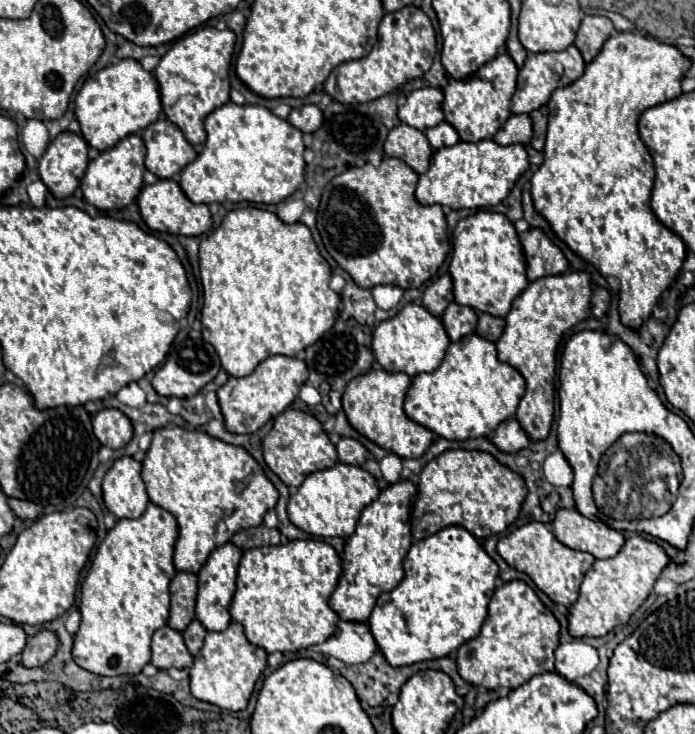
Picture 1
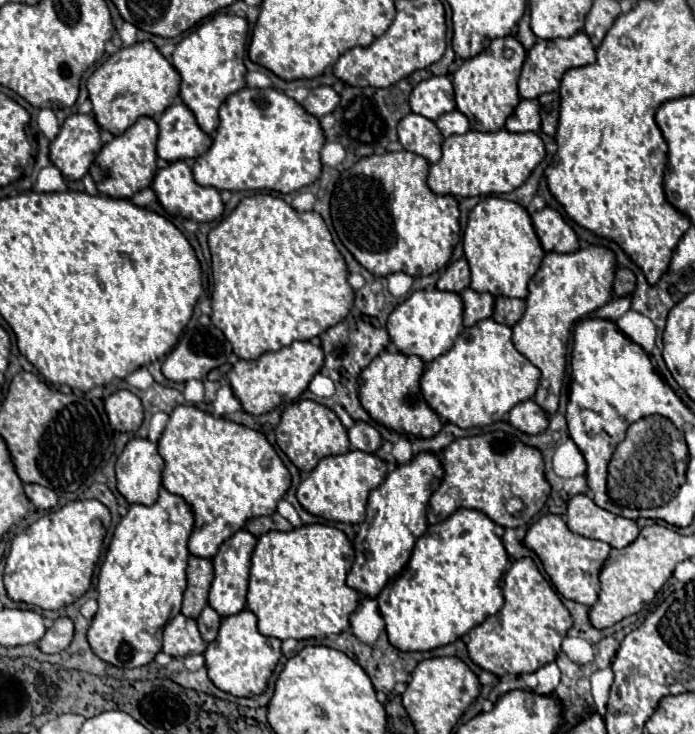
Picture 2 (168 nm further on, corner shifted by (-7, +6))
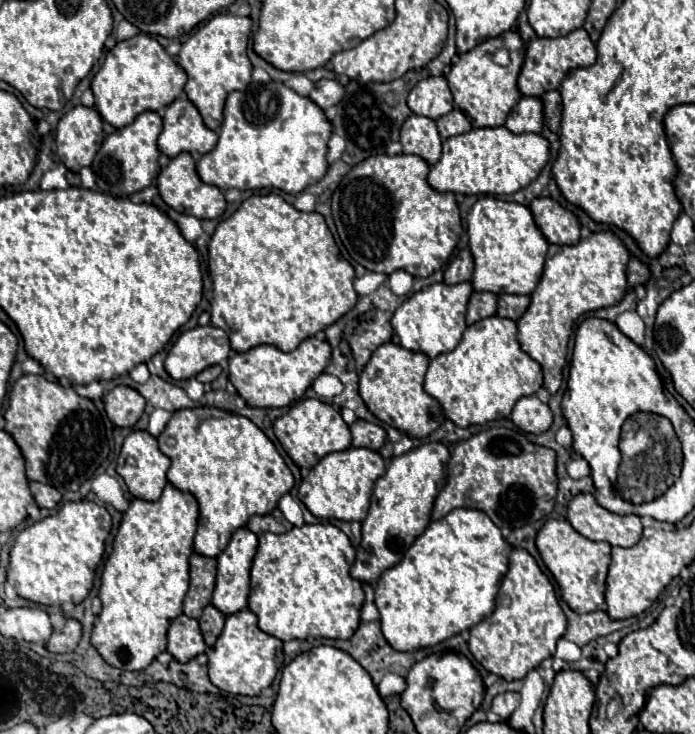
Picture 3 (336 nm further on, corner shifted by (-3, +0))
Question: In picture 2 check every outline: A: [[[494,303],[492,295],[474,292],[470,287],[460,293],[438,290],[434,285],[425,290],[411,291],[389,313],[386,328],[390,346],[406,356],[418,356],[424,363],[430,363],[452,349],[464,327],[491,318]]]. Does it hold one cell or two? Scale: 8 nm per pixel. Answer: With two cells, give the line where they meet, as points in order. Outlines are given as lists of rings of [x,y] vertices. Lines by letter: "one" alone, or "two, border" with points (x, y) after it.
A: two, border (459, 293), (462, 302), (462, 323), (465, 326)

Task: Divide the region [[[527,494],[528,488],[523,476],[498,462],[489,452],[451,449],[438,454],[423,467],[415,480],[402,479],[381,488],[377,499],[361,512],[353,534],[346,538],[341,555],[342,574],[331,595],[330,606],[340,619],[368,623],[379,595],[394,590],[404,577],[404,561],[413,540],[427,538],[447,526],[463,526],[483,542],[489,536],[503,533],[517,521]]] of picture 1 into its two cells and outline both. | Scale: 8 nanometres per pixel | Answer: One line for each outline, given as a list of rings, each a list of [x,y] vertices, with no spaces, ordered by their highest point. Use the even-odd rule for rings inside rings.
[[[446,450],[423,467],[415,483],[418,493],[412,506],[413,540],[427,538],[447,526],[463,526],[483,542],[517,521],[528,494],[521,474],[481,450]]]
[[[399,480],[381,488],[377,499],[361,512],[353,534],[346,538],[341,555],[342,574],[330,598],[330,606],[340,619],[368,623],[379,595],[394,590],[401,582],[404,561],[413,543],[412,506],[417,493],[415,480]]]

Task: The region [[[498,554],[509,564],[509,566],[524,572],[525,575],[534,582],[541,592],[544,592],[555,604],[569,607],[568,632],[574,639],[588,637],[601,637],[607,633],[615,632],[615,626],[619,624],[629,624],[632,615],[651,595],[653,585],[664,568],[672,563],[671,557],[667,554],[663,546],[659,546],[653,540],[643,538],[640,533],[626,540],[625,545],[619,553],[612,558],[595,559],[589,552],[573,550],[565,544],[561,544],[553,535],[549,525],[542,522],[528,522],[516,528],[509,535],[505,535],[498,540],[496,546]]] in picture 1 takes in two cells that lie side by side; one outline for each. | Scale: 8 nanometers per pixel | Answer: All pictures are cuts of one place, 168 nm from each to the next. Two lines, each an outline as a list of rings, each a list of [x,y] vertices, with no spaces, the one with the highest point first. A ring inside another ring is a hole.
[[[537,521],[523,524],[509,535],[501,537],[496,548],[498,554],[509,566],[529,576],[535,586],[551,601],[569,608],[579,599],[583,577],[595,562],[594,556],[589,552],[573,550],[561,544],[553,535],[549,525]]]
[[[640,533],[626,540],[615,557],[595,559],[593,566],[583,577],[579,599],[569,608],[569,635],[574,639],[601,637],[615,632],[615,626],[619,624],[629,624],[632,615],[652,594],[655,581],[670,563],[672,559],[665,548],[653,540],[643,538]]]

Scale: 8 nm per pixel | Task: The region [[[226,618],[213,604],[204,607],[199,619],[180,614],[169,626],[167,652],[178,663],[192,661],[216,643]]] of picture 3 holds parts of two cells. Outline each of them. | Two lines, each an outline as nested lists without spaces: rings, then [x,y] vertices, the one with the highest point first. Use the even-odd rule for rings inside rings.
[[[208,604],[208,606],[204,607],[199,623],[208,648],[216,643],[216,639],[222,633],[226,618],[226,615],[221,614],[220,610],[216,609],[213,604]]]
[[[182,613],[172,621],[167,633],[167,652],[178,663],[186,663],[207,651],[199,619]]]

